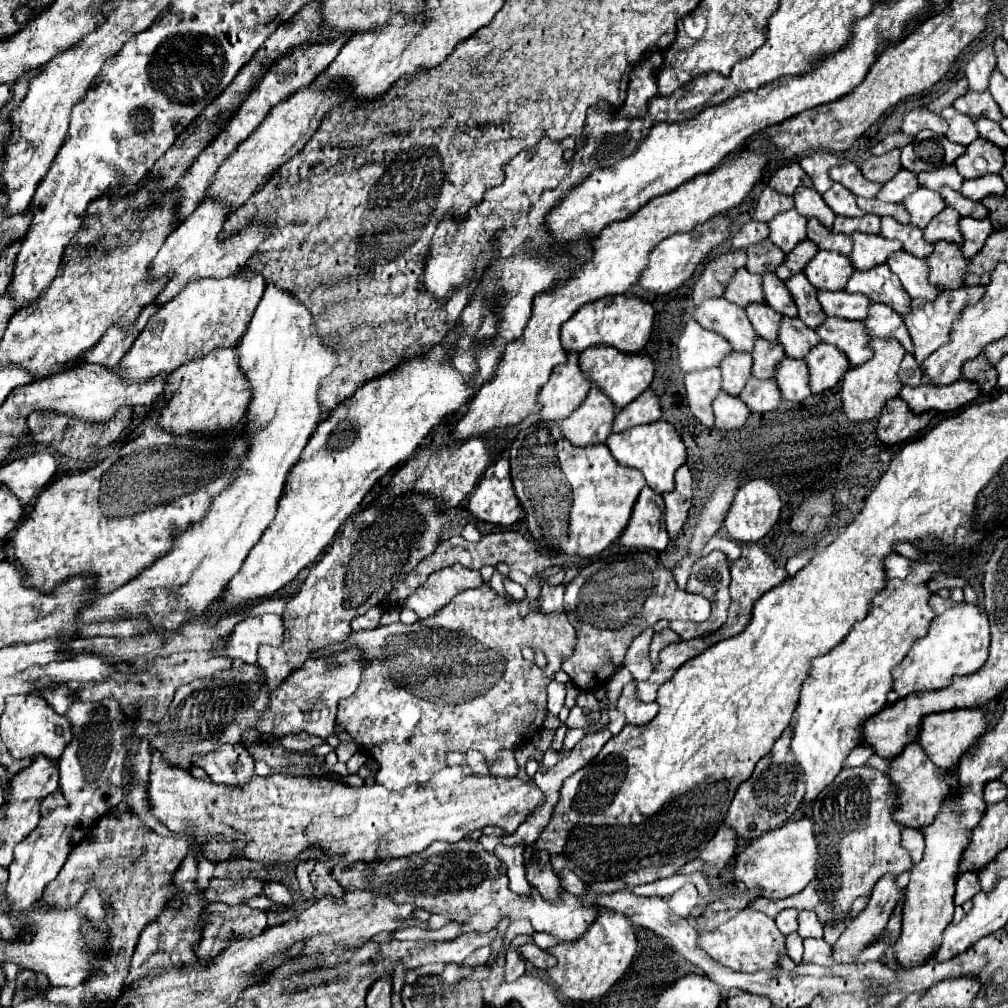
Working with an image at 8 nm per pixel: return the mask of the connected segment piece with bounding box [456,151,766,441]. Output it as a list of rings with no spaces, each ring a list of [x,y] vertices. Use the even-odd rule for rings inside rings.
[[[744,151],[738,159],[718,167],[716,171],[698,175],[692,181],[680,185],[676,191],[648,201],[632,217],[604,227],[604,231],[592,241],[592,257],[588,261],[572,259],[572,275],[566,281],[556,281],[554,289],[534,297],[532,317],[524,327],[524,333],[518,339],[506,343],[494,377],[484,383],[470,399],[468,411],[456,425],[456,439],[466,441],[470,437],[484,437],[496,429],[518,425],[526,417],[536,415],[540,411],[540,389],[546,385],[552,369],[568,361],[568,351],[560,343],[562,323],[566,323],[582,305],[590,301],[626,293],[648,267],[648,255],[662,239],[674,233],[692,231],[710,217],[738,207],[760,179],[764,163],[764,153]]]

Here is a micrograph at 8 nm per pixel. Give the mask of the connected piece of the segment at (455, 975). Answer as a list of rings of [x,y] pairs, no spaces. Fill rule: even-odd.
[[[450,963],[444,973],[440,973],[440,979],[446,983],[446,985],[452,985],[452,983],[458,983],[460,979],[472,975],[472,969],[470,967],[460,967],[456,963]]]

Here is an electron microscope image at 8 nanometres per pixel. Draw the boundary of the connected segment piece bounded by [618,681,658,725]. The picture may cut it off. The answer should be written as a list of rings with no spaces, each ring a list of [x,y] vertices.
[[[630,681],[620,699],[618,699],[618,711],[622,711],[626,715],[626,723],[630,725],[646,725],[648,721],[652,721],[658,713],[658,705],[656,703],[644,703],[638,699],[636,695],[636,681]]]

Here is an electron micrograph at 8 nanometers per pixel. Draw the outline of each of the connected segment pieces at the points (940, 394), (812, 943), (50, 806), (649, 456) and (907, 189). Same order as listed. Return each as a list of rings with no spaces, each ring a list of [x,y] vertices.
[[[960,379],[958,383],[946,385],[946,387],[934,387],[934,385],[920,385],[920,387],[902,387],[900,397],[910,405],[912,411],[954,411],[960,409],[980,397],[980,387],[974,381]]]
[[[804,939],[802,963],[834,965],[834,961],[832,961],[832,947],[824,939]]]
[[[58,789],[56,793],[52,793],[52,797],[46,797],[44,801],[42,801],[42,809],[40,809],[40,813],[42,815],[48,815],[48,813],[52,813],[56,807],[66,807],[68,803],[66,803],[66,799],[64,797],[58,797],[58,795],[62,795],[62,791]]]
[[[654,421],[648,425],[640,425],[636,429],[628,429],[624,433],[612,433],[606,441],[614,459],[620,465],[636,467],[642,471],[648,487],[656,493],[668,493],[674,489],[674,473],[680,465],[686,463],[686,447],[682,443],[680,433],[668,421]]]
[[[900,169],[888,183],[882,185],[878,199],[880,201],[888,201],[888,203],[896,203],[896,201],[904,201],[908,195],[912,195],[918,189],[918,179],[916,173]]]

